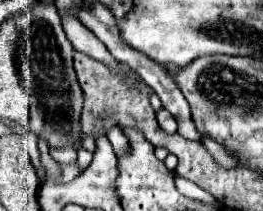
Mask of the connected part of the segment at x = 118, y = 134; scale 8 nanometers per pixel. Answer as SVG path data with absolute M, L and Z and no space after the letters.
M113 127L113 129L109 129L109 141L111 141L111 145L113 145L113 149L115 149L115 153L119 155L119 157L123 157L123 155L127 155L129 153L129 139L125 137L125 133L119 129L119 127Z

